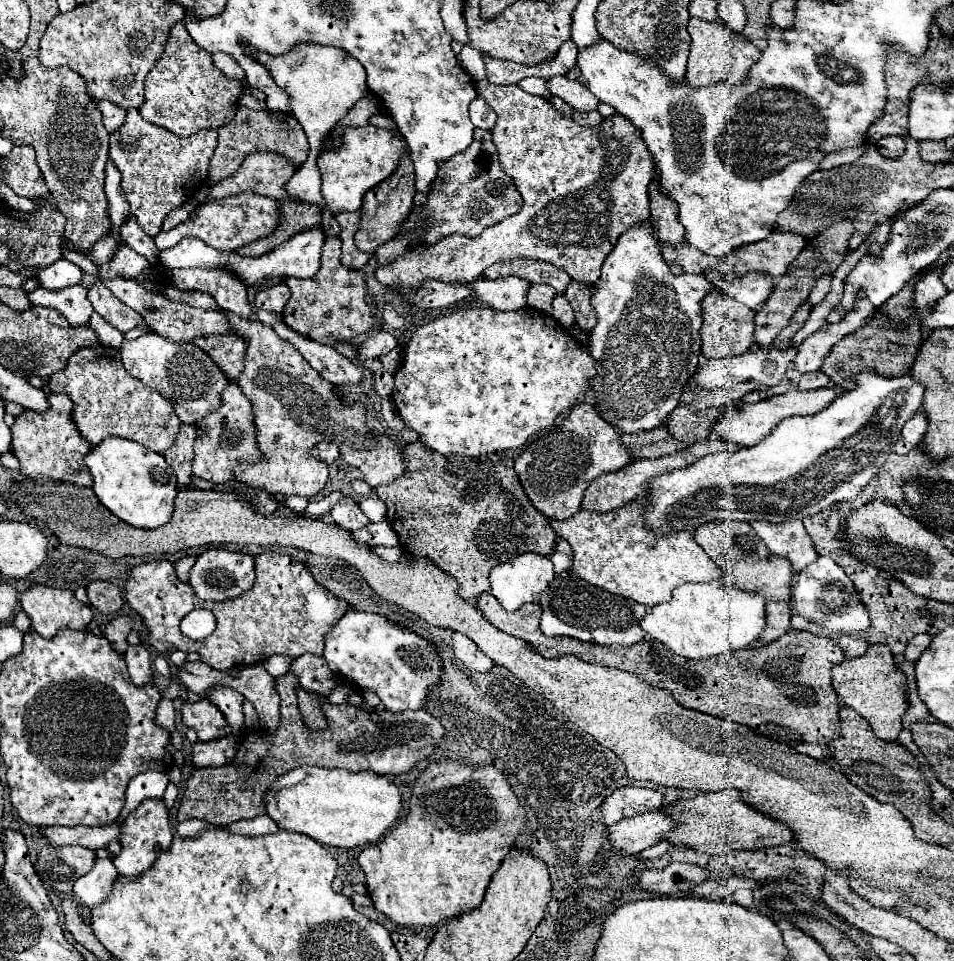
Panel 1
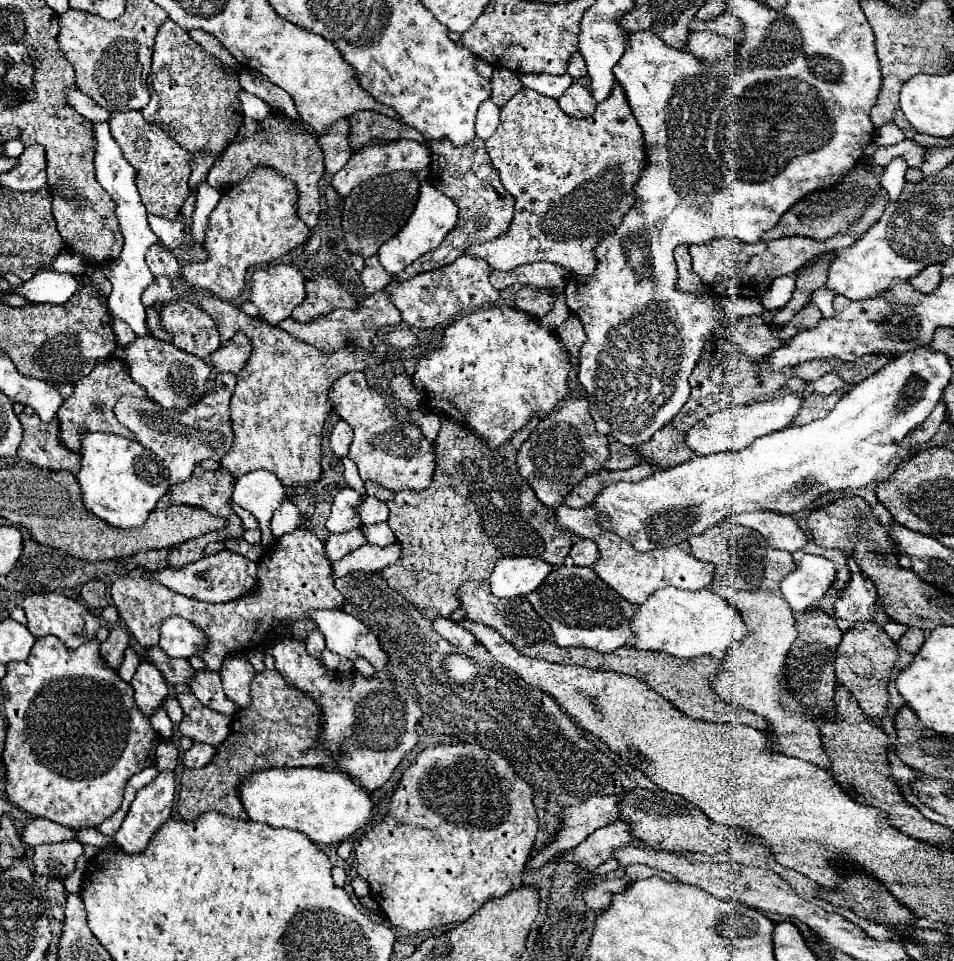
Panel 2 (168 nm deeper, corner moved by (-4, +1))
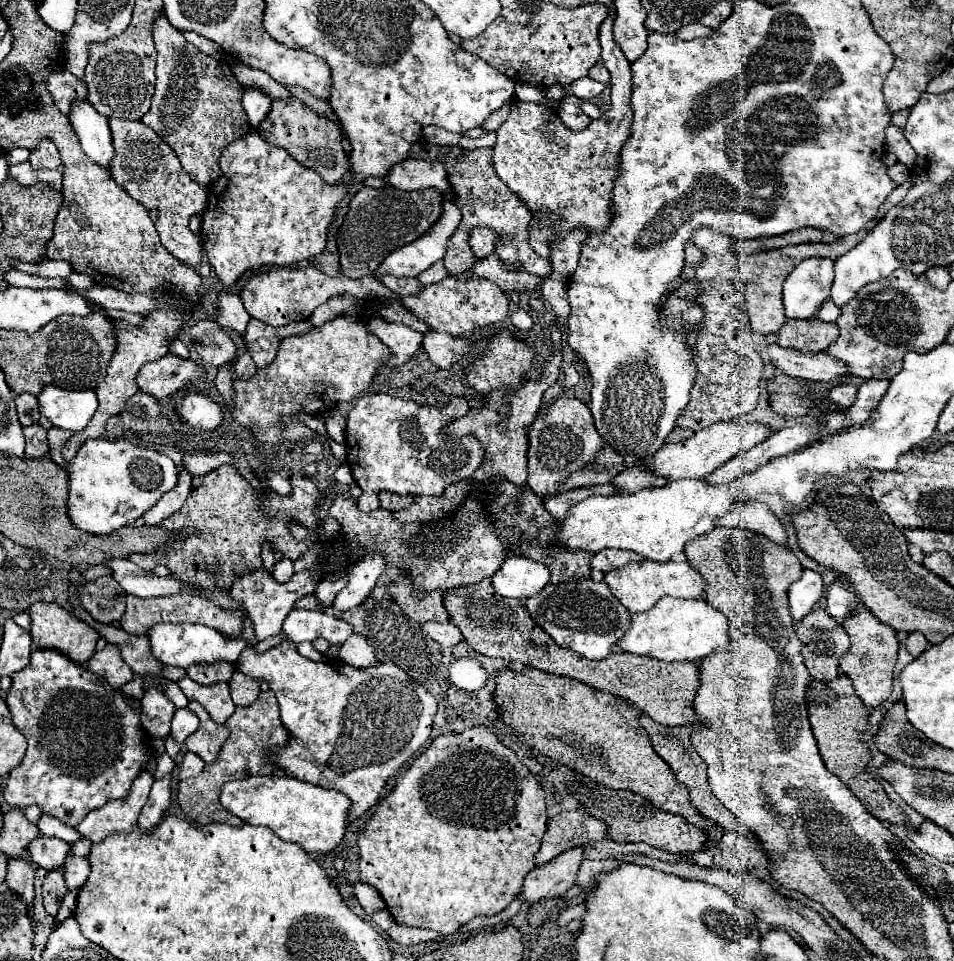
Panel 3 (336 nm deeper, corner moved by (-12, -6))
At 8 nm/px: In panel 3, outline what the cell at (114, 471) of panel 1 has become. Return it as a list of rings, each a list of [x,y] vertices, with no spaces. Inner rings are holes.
[[[88,439],[70,461],[68,467],[68,513],[74,527],[94,533],[110,535],[140,519],[158,499],[176,487],[178,469],[174,461],[154,449],[136,447],[124,439]]]

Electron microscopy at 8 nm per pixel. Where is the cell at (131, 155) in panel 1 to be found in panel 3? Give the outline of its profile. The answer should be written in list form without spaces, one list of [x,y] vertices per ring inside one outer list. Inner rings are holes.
[[[110,119],[110,129],[116,149],[116,157],[112,161],[114,181],[148,211],[158,211],[156,231],[162,245],[182,263],[196,267],[202,261],[202,239],[190,231],[188,219],[196,213],[202,213],[208,205],[206,187],[188,177],[172,147],[168,147],[142,121]]]

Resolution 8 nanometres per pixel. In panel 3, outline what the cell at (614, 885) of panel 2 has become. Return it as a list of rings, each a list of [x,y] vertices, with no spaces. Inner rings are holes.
[[[580,903],[580,905],[574,905],[574,907],[568,907],[566,911],[560,913],[556,925],[566,929],[566,931],[580,931],[582,927],[582,917],[584,917],[584,911],[586,911],[586,903]]]

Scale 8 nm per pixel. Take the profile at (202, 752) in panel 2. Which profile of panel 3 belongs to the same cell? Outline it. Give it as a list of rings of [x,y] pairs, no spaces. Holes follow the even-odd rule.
[[[186,753],[184,761],[180,763],[180,771],[178,771],[178,779],[186,779],[186,777],[196,777],[200,775],[200,771],[204,769],[204,761],[196,755],[196,753]]]

